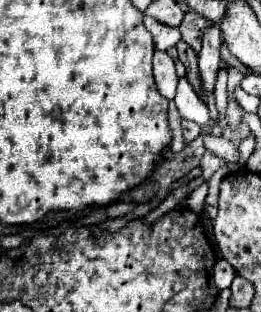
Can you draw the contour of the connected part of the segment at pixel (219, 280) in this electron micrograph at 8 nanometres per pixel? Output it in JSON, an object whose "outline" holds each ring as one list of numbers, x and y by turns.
{"outline":[[222,257,216,261,214,269,212,269,212,277,218,289,228,289,232,279,236,277,236,271,232,269,232,265,228,265,228,261,224,261]]}

